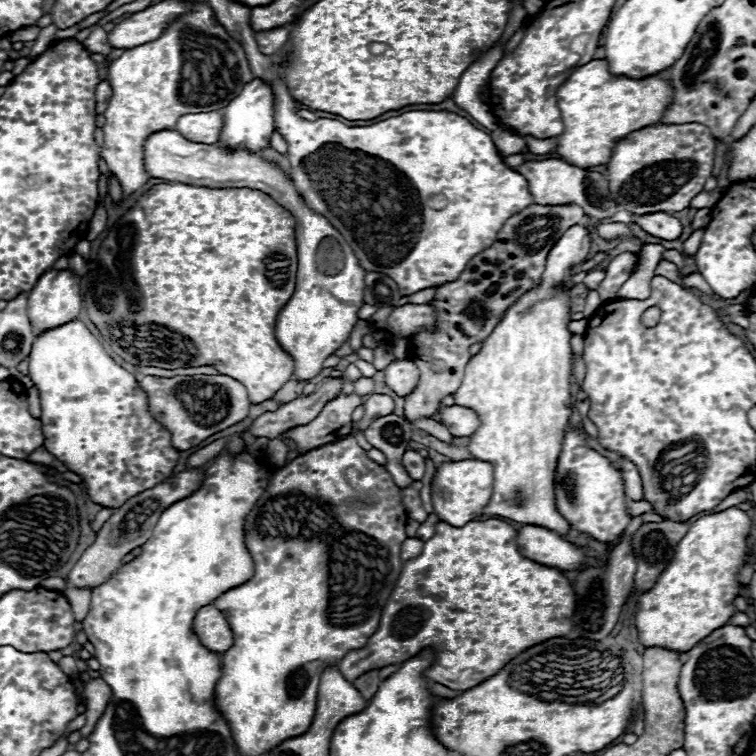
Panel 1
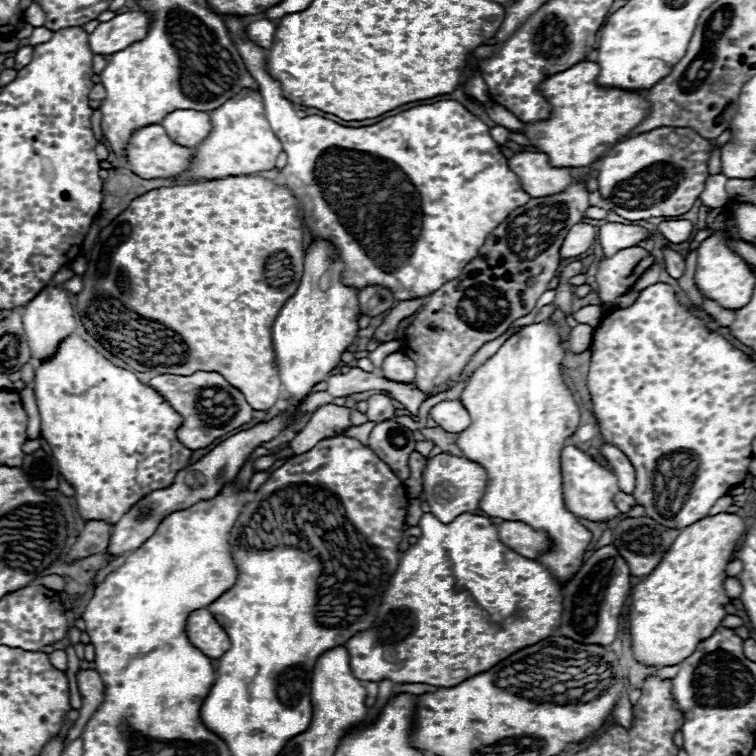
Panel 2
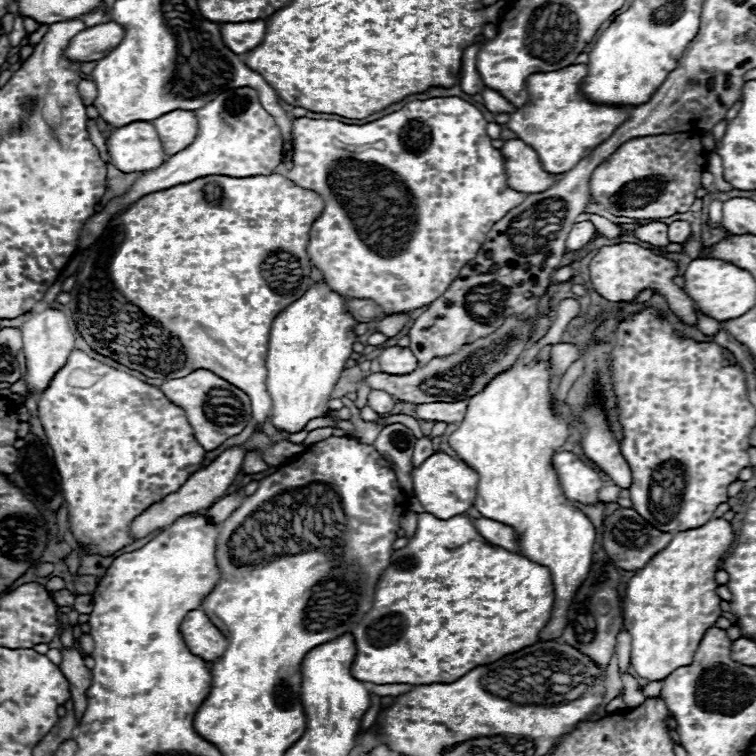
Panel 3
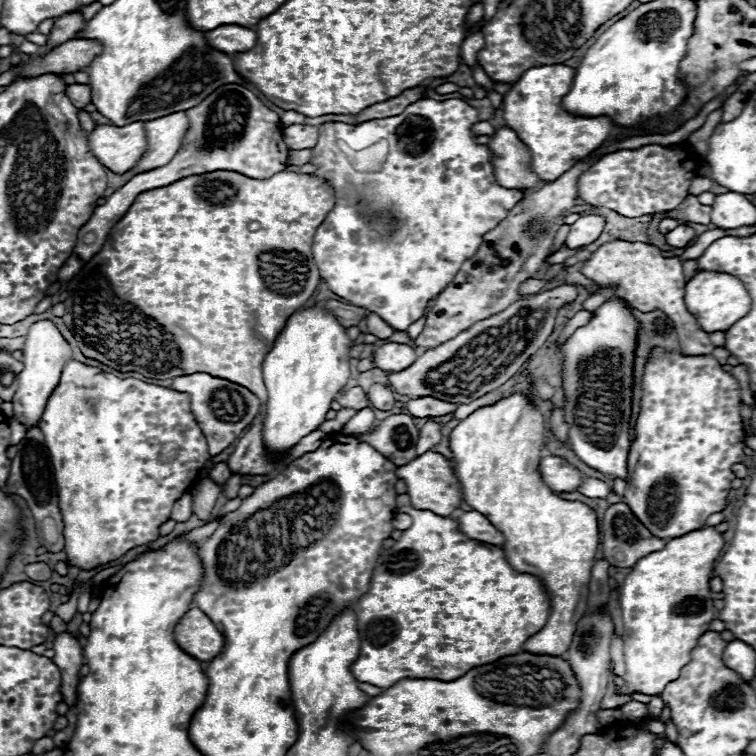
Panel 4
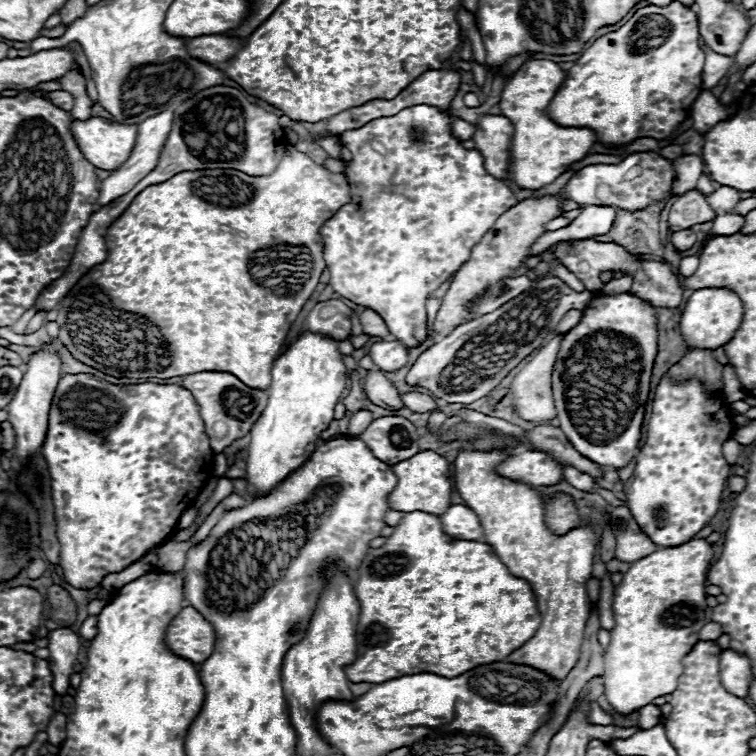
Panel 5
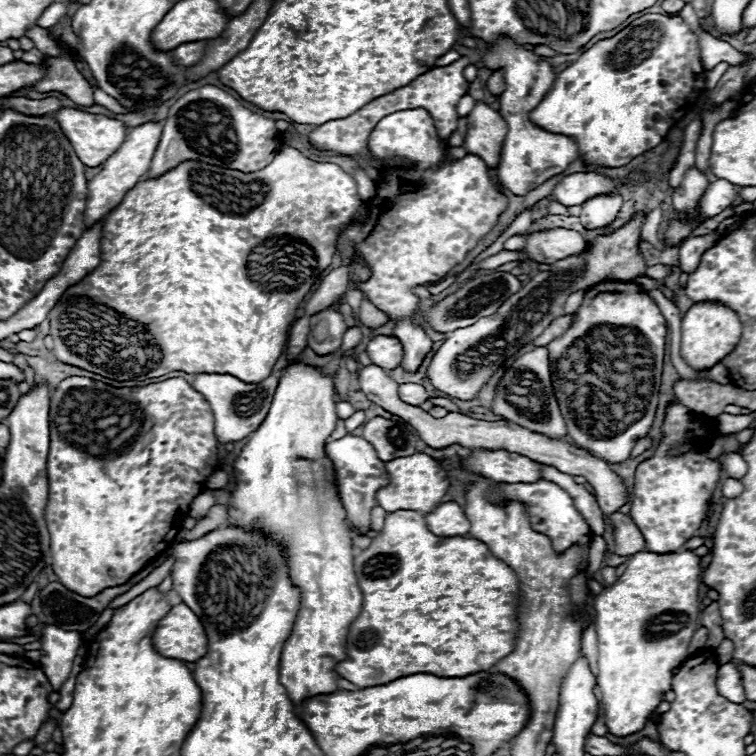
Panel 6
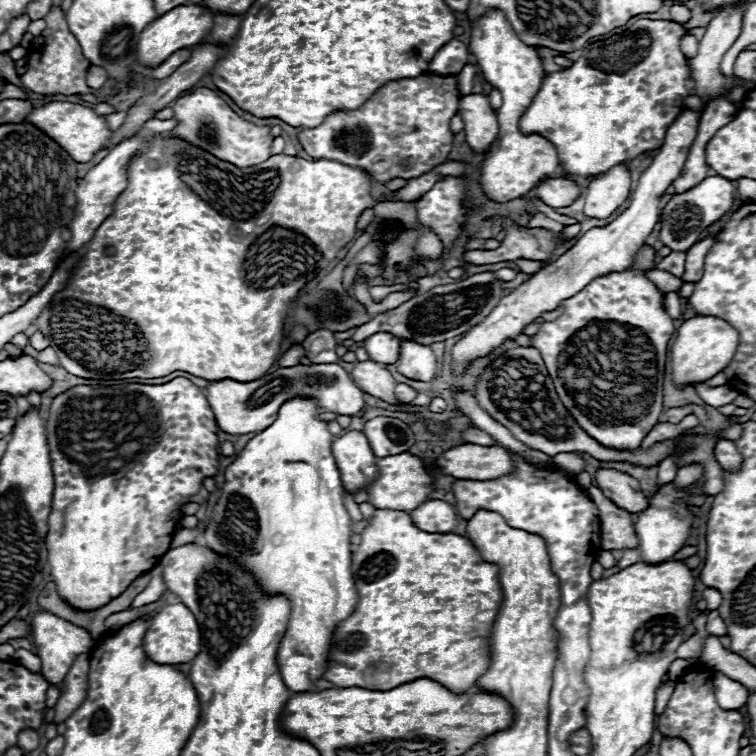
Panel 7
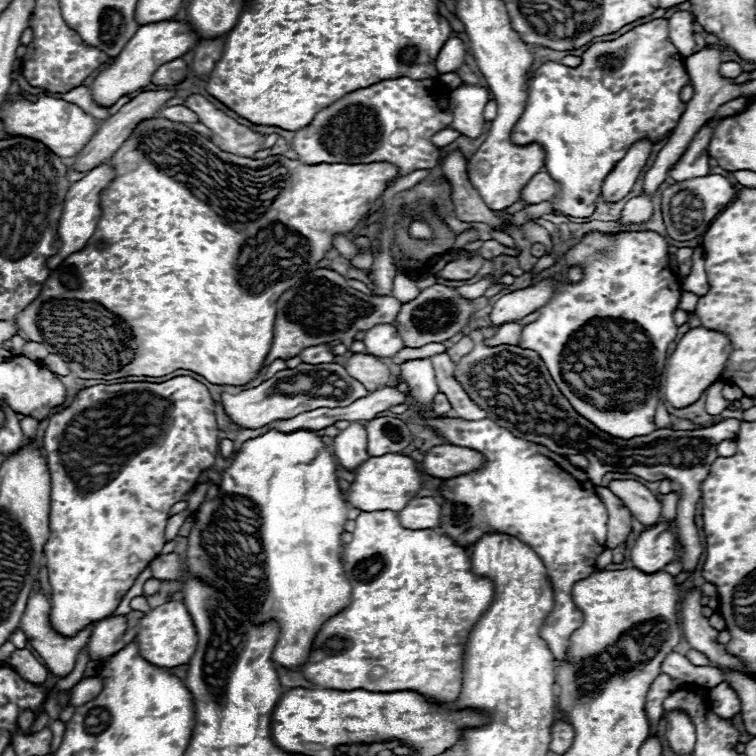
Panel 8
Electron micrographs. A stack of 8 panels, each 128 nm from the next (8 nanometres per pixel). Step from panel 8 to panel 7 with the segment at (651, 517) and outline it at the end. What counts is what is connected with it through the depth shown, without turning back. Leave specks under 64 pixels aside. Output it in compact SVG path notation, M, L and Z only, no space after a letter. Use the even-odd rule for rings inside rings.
M598 468L594 474L594 482L618 508L624 508L628 512L642 512L648 508L648 500L640 490L638 480L624 472Z

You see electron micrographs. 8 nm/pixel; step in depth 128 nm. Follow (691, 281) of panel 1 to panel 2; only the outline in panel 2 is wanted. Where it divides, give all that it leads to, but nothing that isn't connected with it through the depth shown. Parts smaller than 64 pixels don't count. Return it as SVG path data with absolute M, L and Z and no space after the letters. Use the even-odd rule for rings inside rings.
M664 248L664 258L666 258L666 272L668 272L672 278L680 280L680 278L684 276L684 270L686 270L684 258L682 258L678 252L670 250L670 248ZM702 296L702 302L704 302L704 310L720 324L720 326L730 326L732 320L736 318L736 312L734 310L728 310L728 308L722 308L720 304L716 304L714 300Z

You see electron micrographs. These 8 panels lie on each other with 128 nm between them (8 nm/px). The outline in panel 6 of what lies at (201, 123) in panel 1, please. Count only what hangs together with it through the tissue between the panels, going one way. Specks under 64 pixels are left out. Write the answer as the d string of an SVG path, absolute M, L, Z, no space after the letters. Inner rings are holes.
M150 120L150 122L144 122L136 128L132 128L126 136L126 142L122 144L122 148L112 154L104 164L102 164L102 172L96 174L90 182L88 182L88 202L86 202L86 212L84 212L84 220L86 220L86 228L90 228L94 222L98 222L100 218L104 218L112 208L116 208L122 198L126 196L126 192L130 192L138 182L140 178L148 172L150 168L150 162L152 162L152 156L156 152L156 146L158 146L158 140L162 136L162 120L156 122L156 120Z

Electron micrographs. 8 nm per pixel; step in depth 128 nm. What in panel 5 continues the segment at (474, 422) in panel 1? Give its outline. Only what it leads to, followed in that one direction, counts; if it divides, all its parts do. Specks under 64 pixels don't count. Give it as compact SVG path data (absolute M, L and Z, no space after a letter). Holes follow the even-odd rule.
M420 392L404 394L402 400L404 400L404 406L406 406L408 410L418 412L418 414L422 414L422 412L432 412L432 410L438 408L438 404L434 402L432 396L428 396L428 394L420 394Z

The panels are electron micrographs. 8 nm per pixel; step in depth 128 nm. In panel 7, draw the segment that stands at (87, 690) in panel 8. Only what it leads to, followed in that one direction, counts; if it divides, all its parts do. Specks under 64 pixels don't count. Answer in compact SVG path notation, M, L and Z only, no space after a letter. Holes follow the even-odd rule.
M80 654L68 676L64 678L64 684L66 684L66 690L64 694L60 696L58 704L56 704L56 714L54 714L54 724L60 724L64 722L86 698L86 688L88 688L88 670L90 670L90 664L88 664L88 654Z

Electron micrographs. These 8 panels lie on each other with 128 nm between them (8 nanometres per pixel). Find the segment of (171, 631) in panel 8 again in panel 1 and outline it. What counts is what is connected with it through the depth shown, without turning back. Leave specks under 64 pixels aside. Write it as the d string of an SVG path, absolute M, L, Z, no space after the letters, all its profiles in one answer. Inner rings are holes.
M212 604L198 610L194 618L194 632L200 642L212 652L226 652L232 646L232 628L226 616Z

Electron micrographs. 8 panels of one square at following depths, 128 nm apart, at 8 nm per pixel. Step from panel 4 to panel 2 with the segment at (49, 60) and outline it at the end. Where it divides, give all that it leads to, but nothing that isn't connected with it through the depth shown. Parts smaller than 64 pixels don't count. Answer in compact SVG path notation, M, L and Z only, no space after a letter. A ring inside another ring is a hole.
M138 10L118 14L110 22L100 22L100 26L88 36L90 50L94 54L120 52L120 48L128 48L128 44L144 40L148 24L152 24L152 14Z

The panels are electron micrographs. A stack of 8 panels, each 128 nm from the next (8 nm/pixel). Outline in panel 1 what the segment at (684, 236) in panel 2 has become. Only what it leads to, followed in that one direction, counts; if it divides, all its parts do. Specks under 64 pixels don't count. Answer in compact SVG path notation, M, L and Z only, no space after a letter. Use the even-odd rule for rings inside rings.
M618 212L612 218L614 222L634 222L638 224L642 230L646 230L648 234L656 236L656 238L664 238L664 240L674 240L680 236L682 232L682 224L678 218L674 218L668 212L652 212L652 214L644 214L644 216L636 216L630 212Z

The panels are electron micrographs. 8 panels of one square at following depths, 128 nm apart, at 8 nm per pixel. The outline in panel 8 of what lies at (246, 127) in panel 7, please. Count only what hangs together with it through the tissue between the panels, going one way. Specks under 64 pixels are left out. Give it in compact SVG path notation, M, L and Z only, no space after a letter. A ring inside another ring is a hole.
M190 94L184 106L190 108L198 116L198 120L210 130L208 140L212 140L218 148L224 148L224 152L254 158L256 152L264 150L264 140L266 140L264 134L258 134L238 124L222 110L214 108L214 104L206 100L202 94Z

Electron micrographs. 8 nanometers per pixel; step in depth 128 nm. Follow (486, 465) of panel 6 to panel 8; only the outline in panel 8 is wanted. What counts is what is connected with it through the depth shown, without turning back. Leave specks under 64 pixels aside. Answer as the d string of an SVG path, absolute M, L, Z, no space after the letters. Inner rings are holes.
M454 444L434 446L424 458L424 470L438 478L452 478L462 476L464 472L476 472L484 468L484 464L484 454Z

